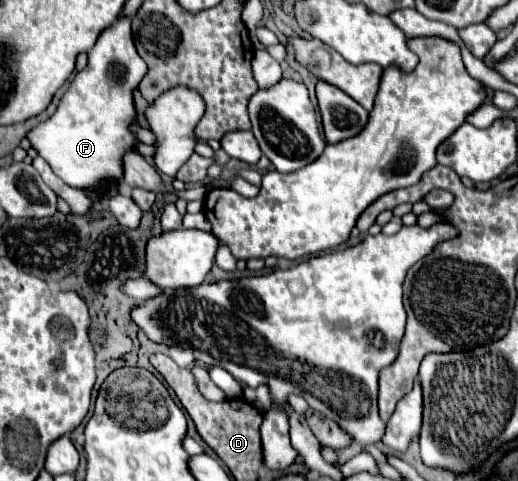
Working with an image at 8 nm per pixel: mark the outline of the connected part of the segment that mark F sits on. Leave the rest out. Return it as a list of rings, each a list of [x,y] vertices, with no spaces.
[[[119,16],[87,52],[87,66],[71,80],[57,112],[29,132],[31,146],[65,184],[93,188],[105,178],[121,178],[123,152],[135,148],[135,136],[129,132],[129,124],[135,118],[131,92],[139,86],[145,72],[147,64],[133,44],[131,18]]]

